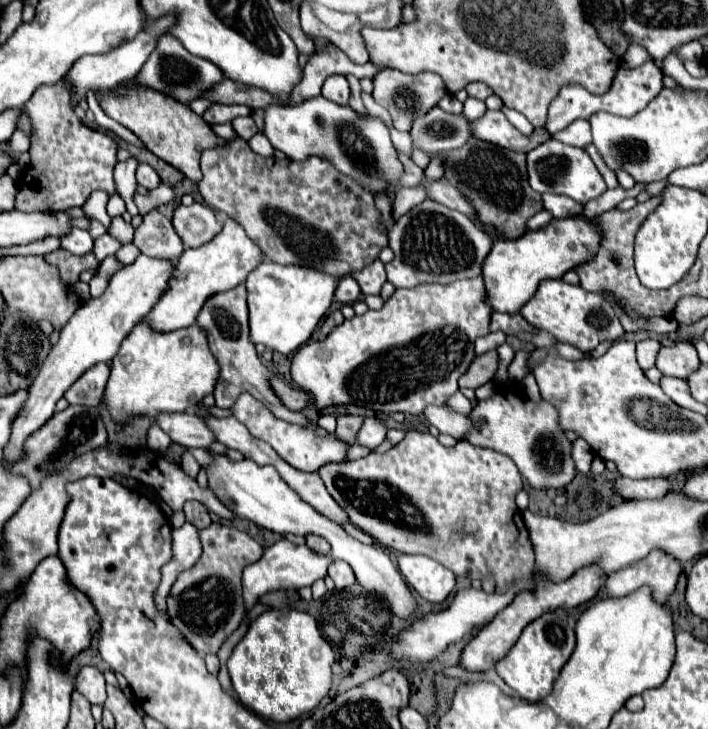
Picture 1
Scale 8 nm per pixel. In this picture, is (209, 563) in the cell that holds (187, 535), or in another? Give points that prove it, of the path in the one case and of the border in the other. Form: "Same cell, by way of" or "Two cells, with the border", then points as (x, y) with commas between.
Two cells, with the border (166, 610), (166, 598), (170, 593), (173, 583), (175, 583), (177, 577), (183, 571), (193, 567), (200, 559), (202, 553), (200, 530)

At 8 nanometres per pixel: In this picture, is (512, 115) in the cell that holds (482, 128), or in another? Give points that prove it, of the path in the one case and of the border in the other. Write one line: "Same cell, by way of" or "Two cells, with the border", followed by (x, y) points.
Two cells, with the border (501, 110), (508, 121), (524, 135), (530, 137), (534, 134), (536, 128)

